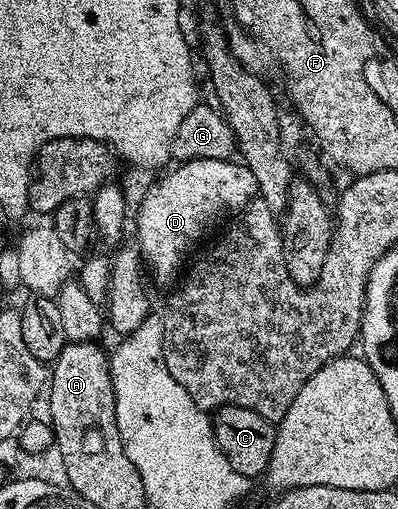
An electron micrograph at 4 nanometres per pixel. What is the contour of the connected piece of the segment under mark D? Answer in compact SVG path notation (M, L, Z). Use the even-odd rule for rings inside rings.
M225 158L224 160L192 160L175 165L171 174L166 174L155 186L146 190L142 203L138 206L138 239L136 245L142 254L145 269L154 277L158 286L173 287L179 281L178 269L186 258L186 250L190 250L221 218L229 214L241 215L247 204L258 192L256 176L241 161Z

